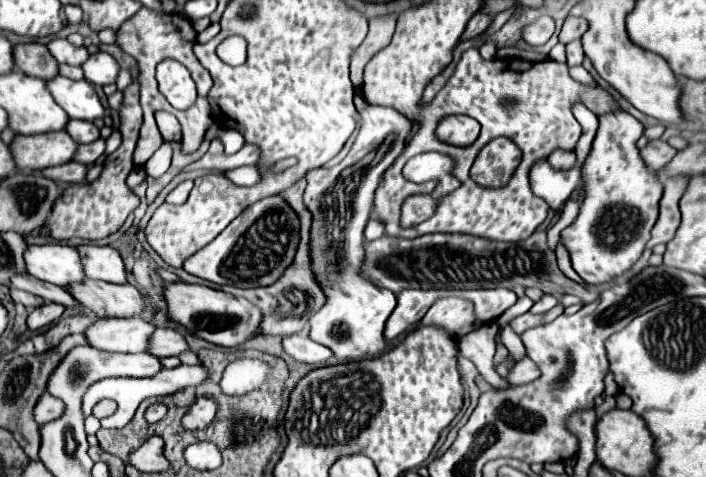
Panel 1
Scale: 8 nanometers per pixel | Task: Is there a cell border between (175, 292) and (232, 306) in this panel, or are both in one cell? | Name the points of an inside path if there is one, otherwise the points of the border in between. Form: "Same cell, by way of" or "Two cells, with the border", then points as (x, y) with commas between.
Same cell, by way of (232, 304)

